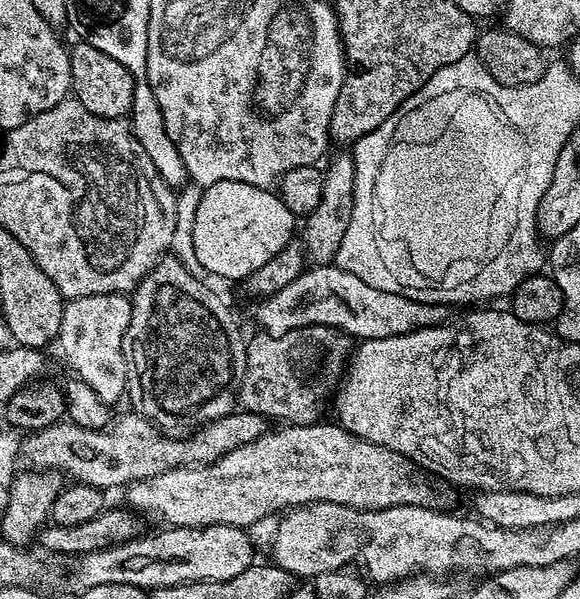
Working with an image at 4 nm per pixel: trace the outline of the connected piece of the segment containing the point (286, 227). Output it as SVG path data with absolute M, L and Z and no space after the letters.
M219 182L213 187L215 198L203 196L197 204L196 218L193 228L193 248L196 249L197 260L204 266L208 275L216 274L219 278L239 278L245 280L261 264L273 260L292 241L297 230L297 218L285 208L282 197L278 193L262 186L250 186L244 182Z

